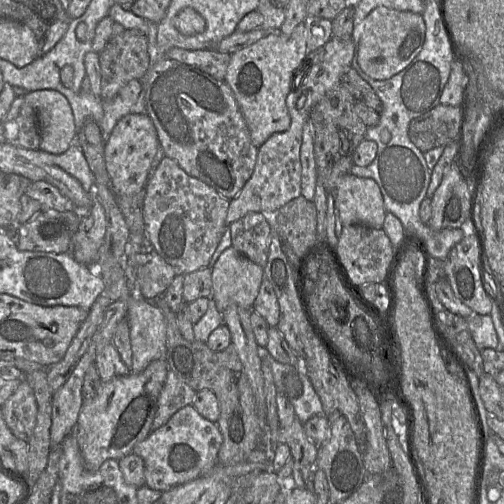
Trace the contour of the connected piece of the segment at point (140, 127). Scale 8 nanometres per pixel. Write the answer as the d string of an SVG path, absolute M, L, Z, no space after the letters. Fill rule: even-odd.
M147 113L128 114L116 123L104 146L106 169L115 196L131 196L145 189L159 147L156 128Z

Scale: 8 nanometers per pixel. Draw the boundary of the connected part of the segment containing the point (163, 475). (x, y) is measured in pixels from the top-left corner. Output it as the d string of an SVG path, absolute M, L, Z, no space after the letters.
M191 404L179 409L166 424L138 442L132 453L144 461L145 485L165 492L204 475L218 464L222 441L218 425L202 417Z

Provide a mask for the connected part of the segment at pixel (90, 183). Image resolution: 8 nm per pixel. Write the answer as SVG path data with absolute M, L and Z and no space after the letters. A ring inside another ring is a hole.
M77 136L73 144L62 154L52 154L43 151L42 158L53 165L63 169L65 172L76 178L88 193L93 193L95 189L95 177L83 154Z

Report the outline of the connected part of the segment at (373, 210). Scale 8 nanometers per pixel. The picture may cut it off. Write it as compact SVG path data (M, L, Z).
M345 174L337 179L336 186L330 194L334 197L334 204L343 226L364 225L382 229L386 211L380 189L373 179Z

